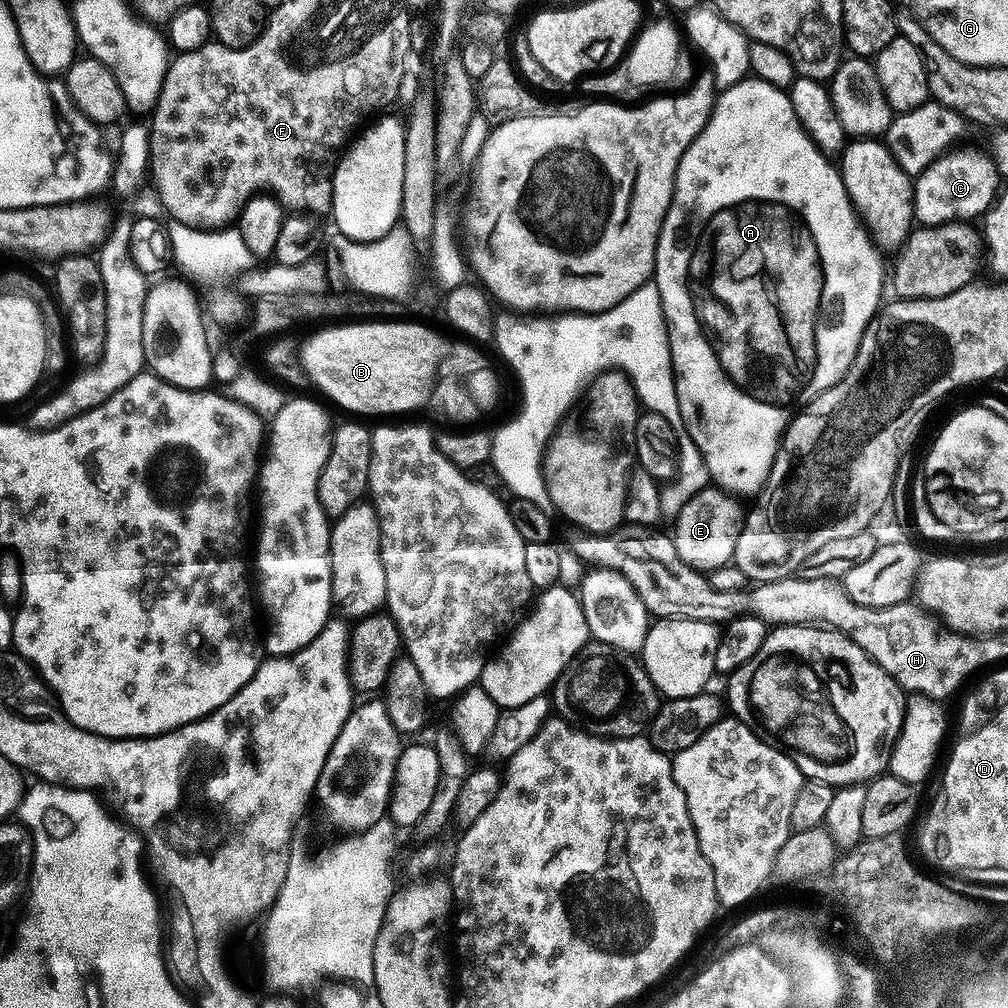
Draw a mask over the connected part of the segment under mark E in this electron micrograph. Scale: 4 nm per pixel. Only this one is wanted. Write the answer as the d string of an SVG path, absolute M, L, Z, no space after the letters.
M705 486L694 499L686 502L686 506L682 506L680 513L674 517L674 539L682 562L705 574L733 563L734 546L746 515L745 509L738 508L735 503L737 501L721 489Z

